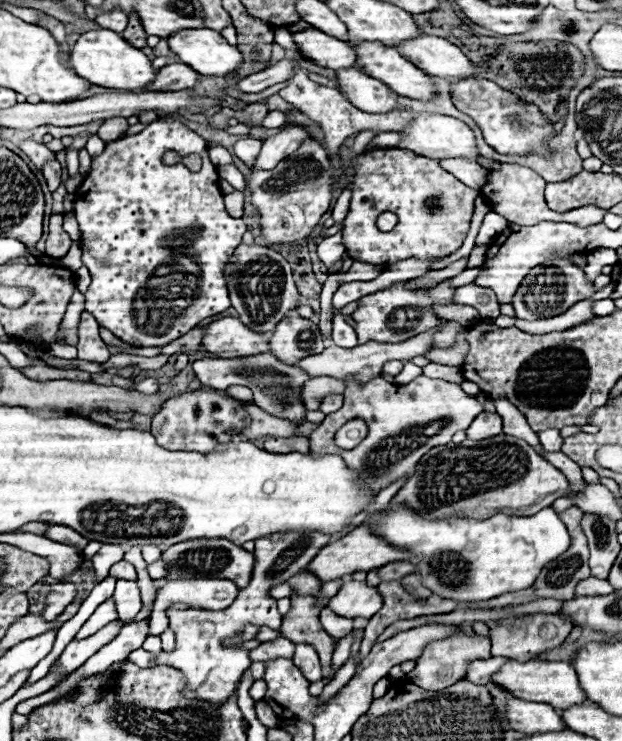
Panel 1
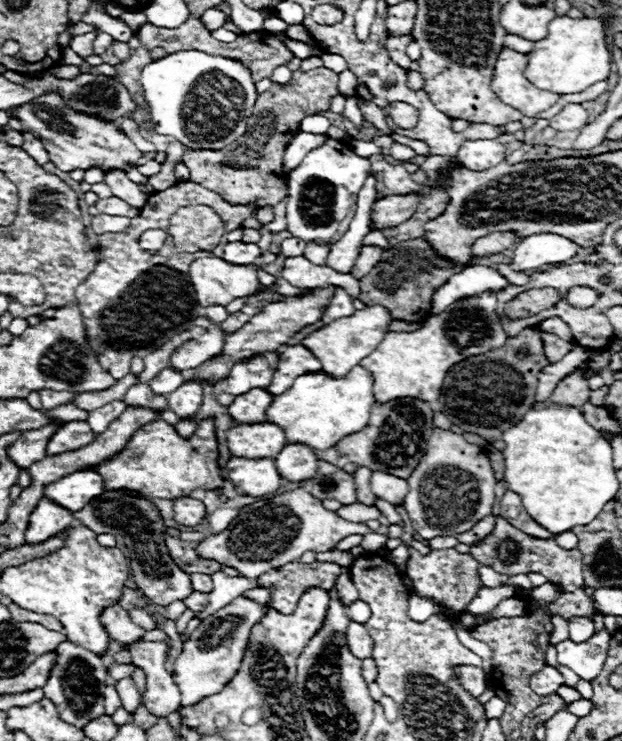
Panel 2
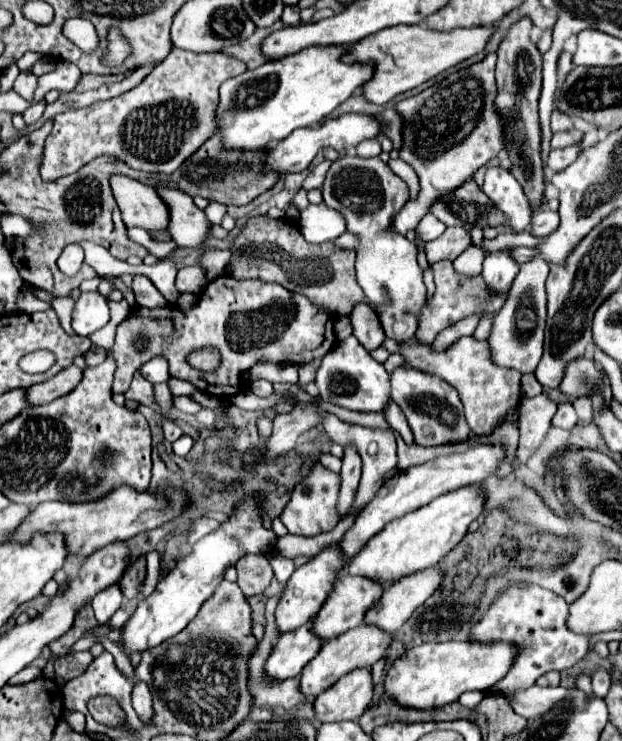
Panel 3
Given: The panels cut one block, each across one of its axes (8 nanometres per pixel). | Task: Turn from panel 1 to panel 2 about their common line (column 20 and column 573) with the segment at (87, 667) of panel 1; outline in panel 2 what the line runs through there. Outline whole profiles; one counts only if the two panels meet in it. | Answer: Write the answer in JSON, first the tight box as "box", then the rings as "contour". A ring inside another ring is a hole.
{"box":[568,698,592,716],"contour":[[[580,698],[580,700],[572,702],[572,704],[568,706],[568,710],[570,710],[572,714],[576,714],[576,716],[584,716],[584,714],[590,714],[590,710],[592,710],[592,702],[586,700],[586,698]]]}

